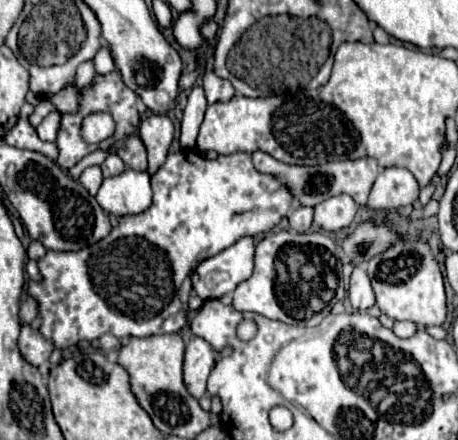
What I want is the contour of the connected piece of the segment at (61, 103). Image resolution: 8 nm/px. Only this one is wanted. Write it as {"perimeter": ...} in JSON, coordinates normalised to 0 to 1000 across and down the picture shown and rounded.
{"perimeter":[[[155,195],[116,214],[107,227],[129,255],[168,255],[168,205]]]}

